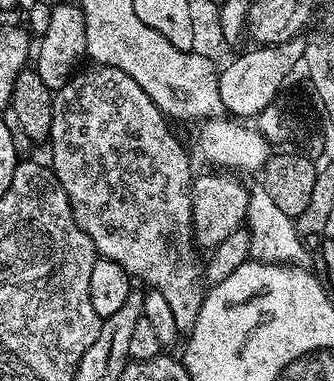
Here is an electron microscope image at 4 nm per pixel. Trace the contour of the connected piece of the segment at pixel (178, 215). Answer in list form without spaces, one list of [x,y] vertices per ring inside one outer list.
[[[91,65],[88,71],[80,70],[71,76],[67,84],[63,88],[54,92],[51,104],[53,105],[53,125],[51,126],[51,134],[49,136],[49,144],[51,143],[51,160],[49,166],[55,173],[55,179],[66,191],[69,197],[71,208],[73,209],[74,219],[78,223],[78,227],[82,229],[87,237],[93,241],[96,254],[103,259],[116,261],[127,275],[133,279],[142,278],[144,260],[139,260],[137,256],[131,252],[131,243],[152,243],[158,245],[166,241],[166,239],[176,240],[176,237],[188,233],[190,227],[192,230],[194,224],[194,200],[191,197],[191,185],[193,182],[193,174],[191,175],[191,163],[187,160],[187,151],[179,144],[177,136],[171,132],[169,119],[161,108],[150,99],[148,93],[141,89],[133,78],[127,73],[123,73],[121,69],[111,68],[107,66]]]

